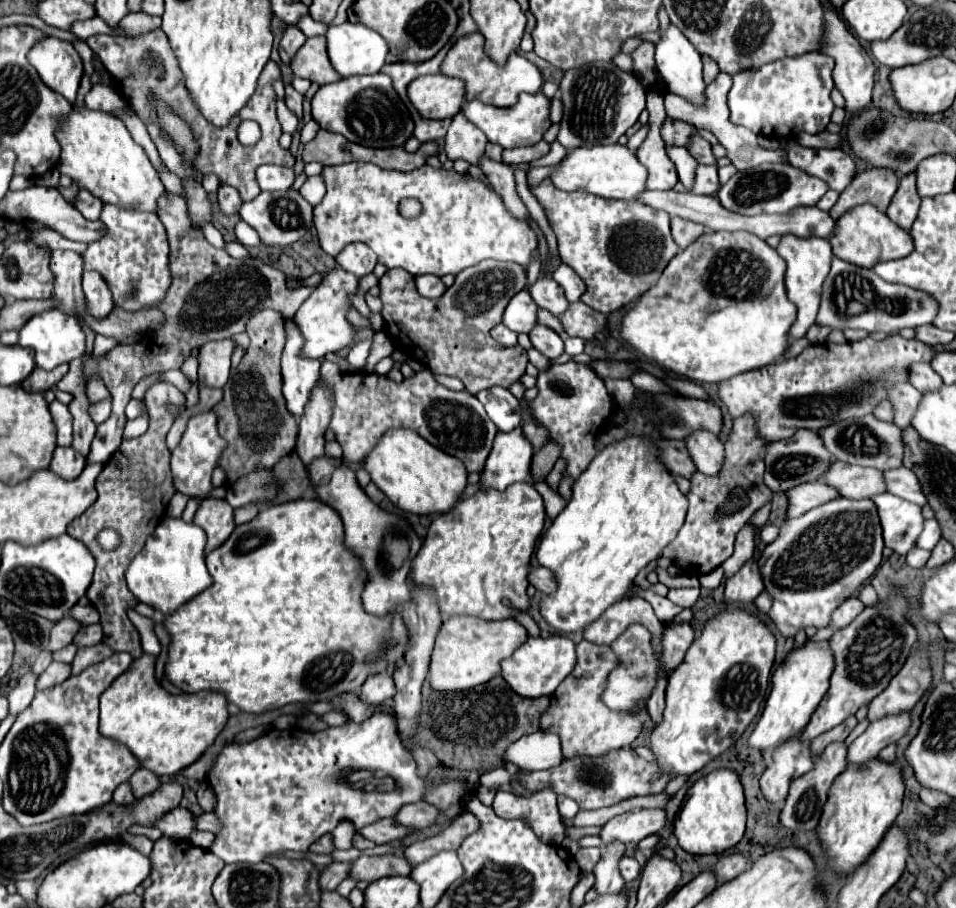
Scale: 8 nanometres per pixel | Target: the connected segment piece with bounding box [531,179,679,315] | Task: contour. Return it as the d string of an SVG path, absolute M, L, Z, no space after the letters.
M547 179L531 191L539 199L539 203L547 213L547 219L551 221L551 227L557 237L557 251L561 255L561 261L569 265L587 285L587 291L583 293L581 301L597 313L609 315L629 305L651 285L655 285L655 281L661 277L667 263L679 253L679 247L675 245L669 231L669 217L663 211L655 211L647 205L639 205L637 201L603 199L585 191L571 191L571 193L559 191Z

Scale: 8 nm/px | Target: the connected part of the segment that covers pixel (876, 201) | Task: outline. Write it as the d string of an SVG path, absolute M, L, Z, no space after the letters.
M867 169L857 175L851 185L839 195L839 201L833 205L829 215L839 219L847 209L857 207L861 203L873 203L879 211L885 211L897 191L899 179L895 173L887 173L887 169Z

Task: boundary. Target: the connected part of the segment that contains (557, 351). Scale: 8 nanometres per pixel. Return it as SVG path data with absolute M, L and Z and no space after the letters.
M535 325L529 333L529 339L537 351L541 351L547 359L555 359L563 353L563 339L545 325Z

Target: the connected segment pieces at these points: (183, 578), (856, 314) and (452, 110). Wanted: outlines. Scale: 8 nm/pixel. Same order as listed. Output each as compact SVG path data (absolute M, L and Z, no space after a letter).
M165 517L147 537L143 551L135 555L125 571L125 577L129 591L141 603L159 609L163 615L171 615L175 609L179 609L179 605L199 595L213 583L205 567L205 531L195 523Z
M833 257L829 277L823 283L817 325L829 325L833 329L865 329L889 333L893 329L929 325L937 317L937 311L939 301L929 293L907 285L883 281L871 269L857 267L839 257Z
M431 75L411 81L407 87L411 103L427 119L445 119L455 117L461 111L465 101L465 83L459 77Z

